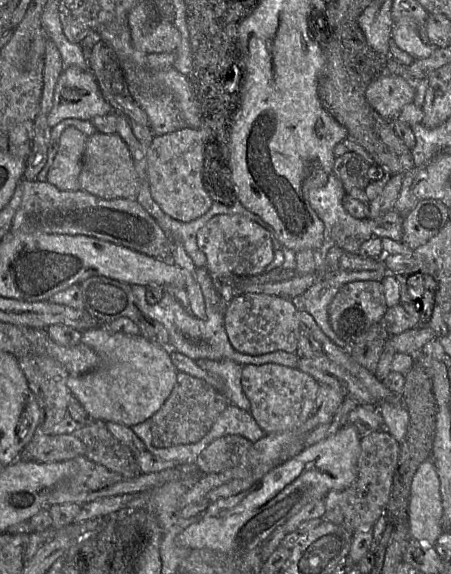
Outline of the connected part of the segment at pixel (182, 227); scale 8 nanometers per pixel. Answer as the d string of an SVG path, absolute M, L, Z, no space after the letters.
M237 200L231 206L225 206L217 202L213 202L209 211L191 222L181 222L172 219L167 215L165 228L163 230L171 242L180 243L184 247L185 251L190 256L197 268L204 268L207 263L207 257L198 248L197 232L211 218L220 214L239 214L251 219L252 221L266 228L271 233L274 251L278 250L280 247L283 247L278 242L276 236L272 233L272 228L267 225L259 216L247 210L239 200Z

